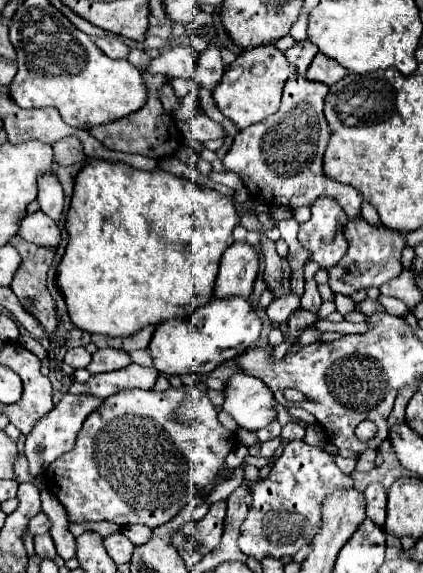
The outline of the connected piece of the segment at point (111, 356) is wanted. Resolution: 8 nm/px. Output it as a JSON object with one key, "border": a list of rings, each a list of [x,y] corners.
{"border":[[[105,348],[105,350],[97,350],[87,366],[87,370],[91,374],[101,374],[101,372],[113,372],[113,370],[121,370],[125,366],[131,364],[131,358],[127,352],[123,350],[113,350],[113,348]]]}

